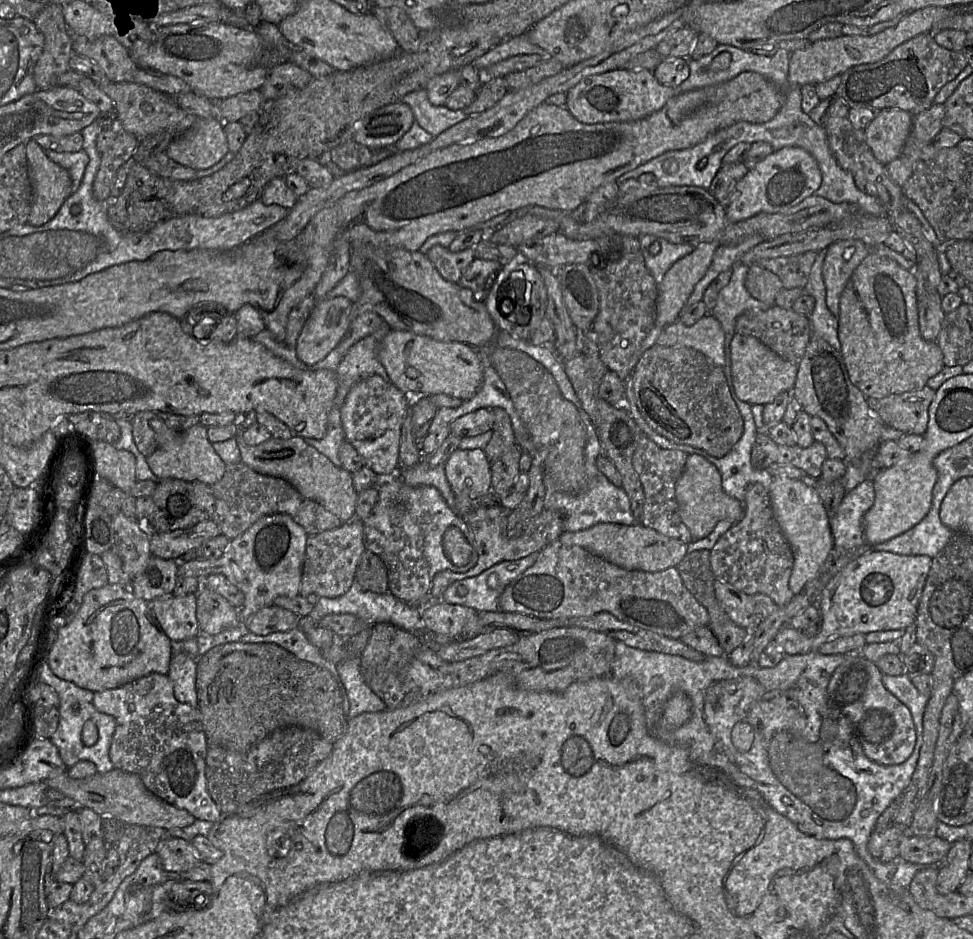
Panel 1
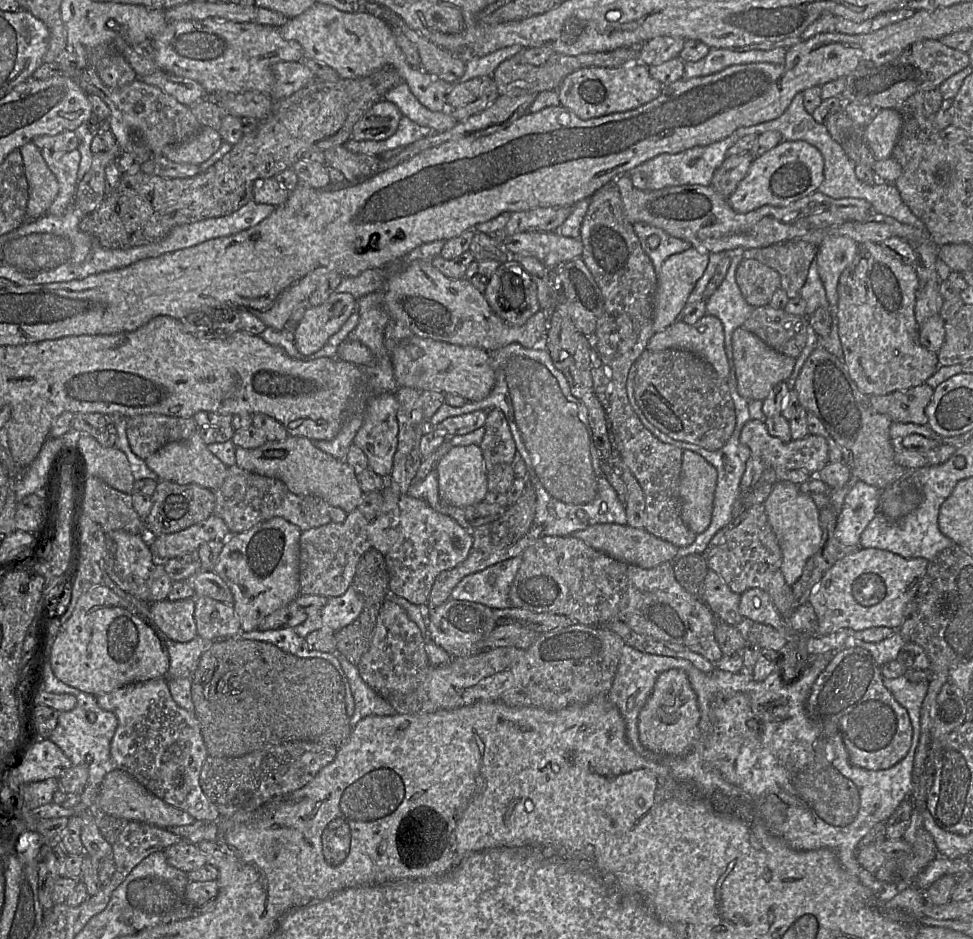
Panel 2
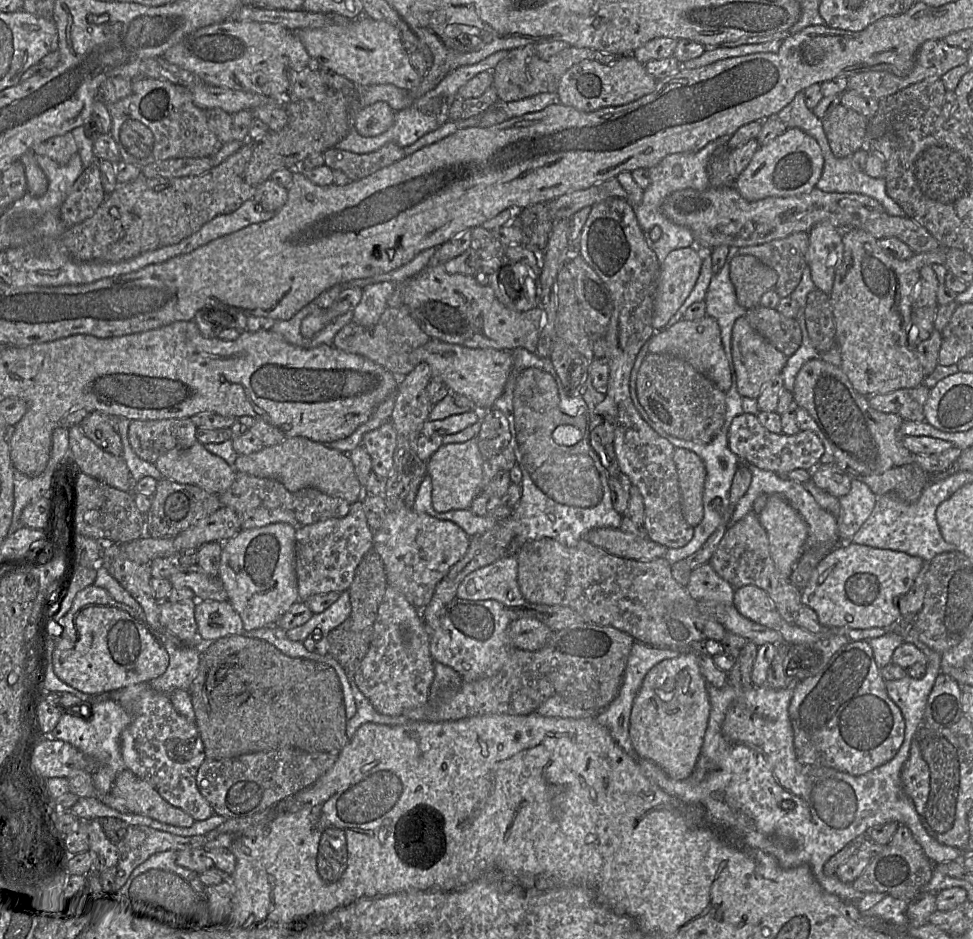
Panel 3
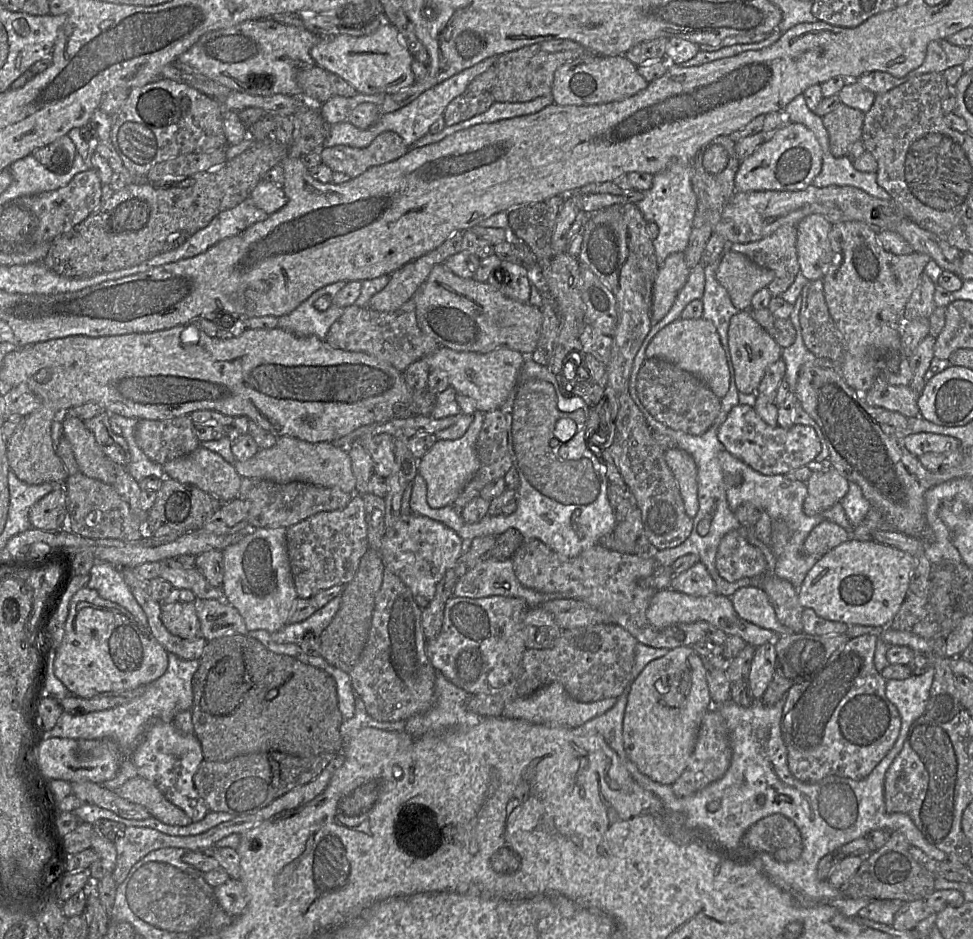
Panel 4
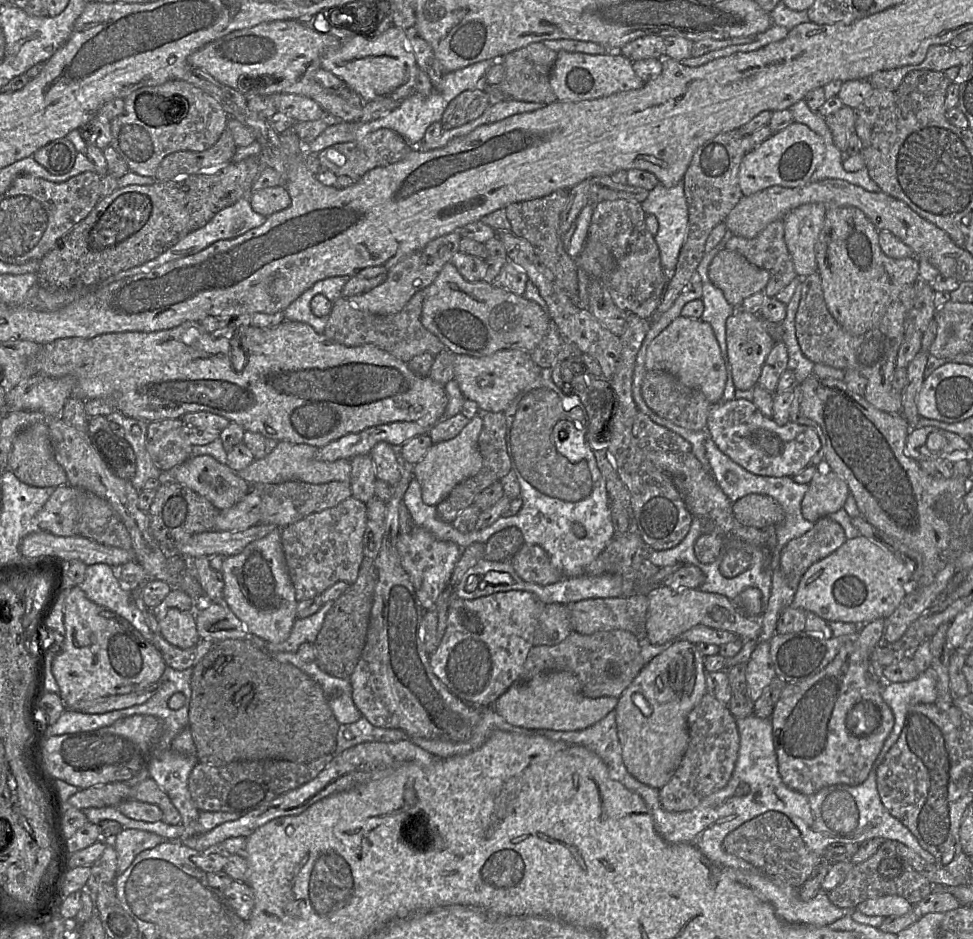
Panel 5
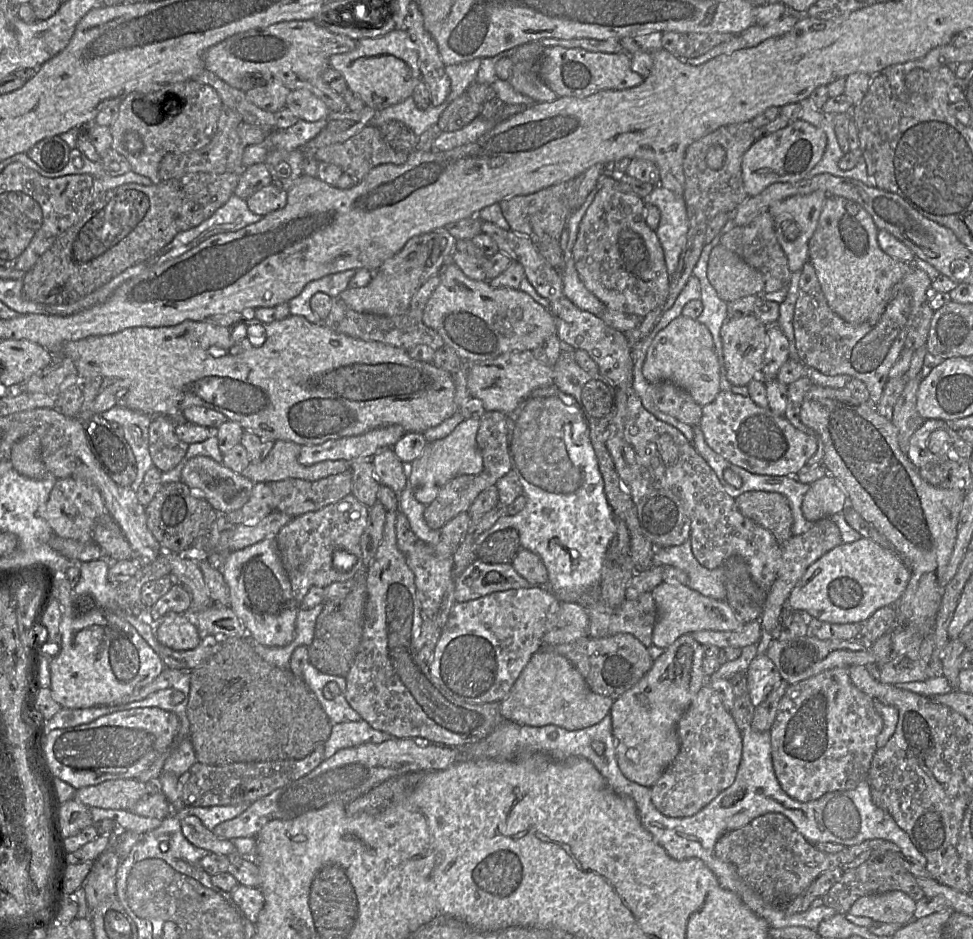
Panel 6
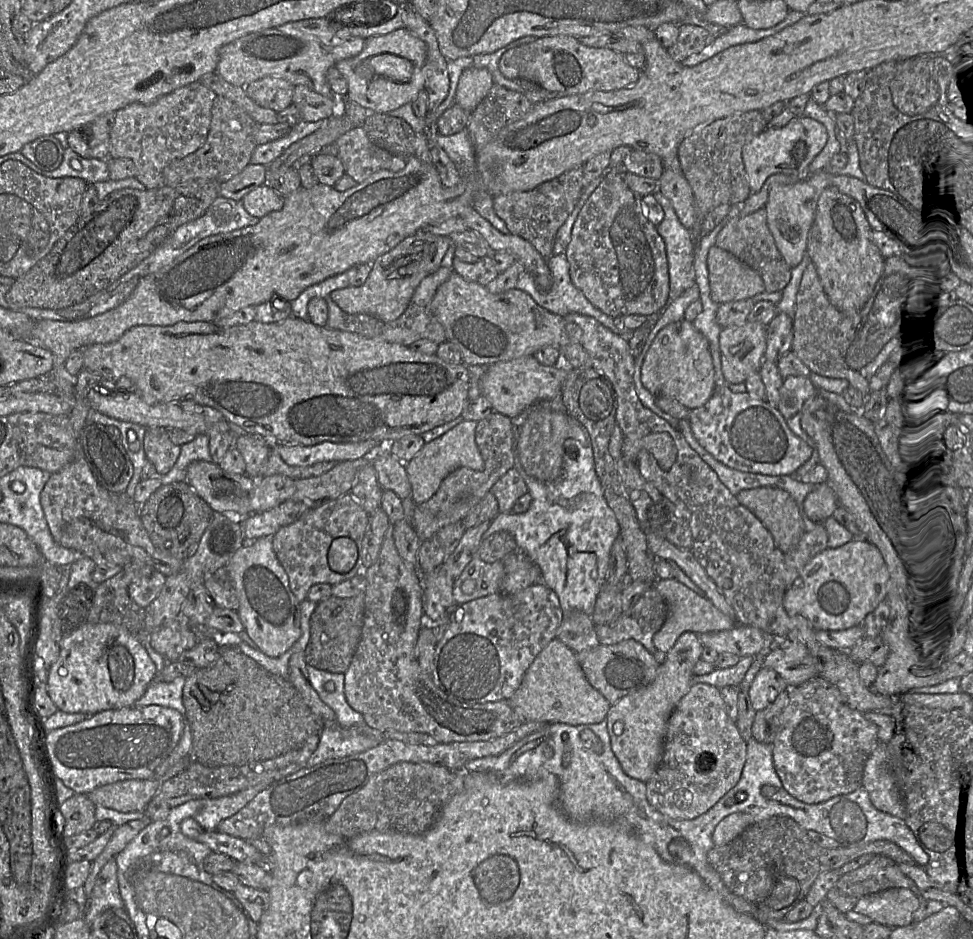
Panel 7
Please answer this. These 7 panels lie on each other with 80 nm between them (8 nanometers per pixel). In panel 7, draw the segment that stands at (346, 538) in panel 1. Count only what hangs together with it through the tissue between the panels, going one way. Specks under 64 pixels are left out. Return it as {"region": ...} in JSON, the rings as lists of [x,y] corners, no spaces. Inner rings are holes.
{"region":[[[350,494],[328,500],[311,507],[296,521],[281,527],[272,537],[274,552],[285,570],[291,591],[300,602],[307,599],[310,588],[319,583],[330,585],[353,578],[364,571],[362,562],[362,541],[370,515]],[[339,537],[348,537],[354,541],[358,559],[354,567],[346,573],[333,571],[328,564],[328,552],[332,542]]]}

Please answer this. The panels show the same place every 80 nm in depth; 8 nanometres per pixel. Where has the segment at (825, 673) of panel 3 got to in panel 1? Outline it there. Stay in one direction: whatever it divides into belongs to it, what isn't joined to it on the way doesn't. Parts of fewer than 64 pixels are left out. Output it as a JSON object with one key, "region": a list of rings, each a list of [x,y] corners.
{"region":[[[860,653],[847,654],[833,672],[827,687],[827,703],[848,719],[854,737],[871,761],[897,765],[911,755],[916,733],[909,710],[883,686],[882,673],[875,663]]]}

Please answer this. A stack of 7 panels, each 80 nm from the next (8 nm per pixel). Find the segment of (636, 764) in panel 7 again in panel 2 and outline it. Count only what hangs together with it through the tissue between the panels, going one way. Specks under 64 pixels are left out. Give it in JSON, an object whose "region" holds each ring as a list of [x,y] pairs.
{"region":[[[670,669],[661,673],[638,716],[642,746],[654,754],[685,756],[699,737],[700,711],[697,696],[685,672]]]}

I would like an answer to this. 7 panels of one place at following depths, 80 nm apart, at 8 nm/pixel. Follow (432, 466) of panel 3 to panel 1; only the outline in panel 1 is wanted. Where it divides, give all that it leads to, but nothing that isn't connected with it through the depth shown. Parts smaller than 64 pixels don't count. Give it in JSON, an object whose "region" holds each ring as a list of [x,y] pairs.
{"region":[[[481,449],[454,451],[444,463],[455,495],[479,497],[491,492],[491,463]]]}

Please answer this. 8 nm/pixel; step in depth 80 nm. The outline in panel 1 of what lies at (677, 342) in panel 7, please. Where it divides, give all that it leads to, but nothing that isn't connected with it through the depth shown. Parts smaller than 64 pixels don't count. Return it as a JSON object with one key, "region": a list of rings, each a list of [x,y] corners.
{"region":[[[706,314],[692,326],[686,326],[678,320],[666,326],[659,335],[656,345],[692,348],[723,368],[725,366],[724,340],[725,334],[720,322],[711,314]]]}

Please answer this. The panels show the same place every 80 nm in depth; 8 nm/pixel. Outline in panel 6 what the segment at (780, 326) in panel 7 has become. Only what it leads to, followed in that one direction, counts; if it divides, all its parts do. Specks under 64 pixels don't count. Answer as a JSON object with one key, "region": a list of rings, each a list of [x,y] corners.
{"region":[[[775,323],[767,326],[768,346],[764,353],[759,377],[766,383],[777,379],[781,366],[789,359],[789,341]]]}

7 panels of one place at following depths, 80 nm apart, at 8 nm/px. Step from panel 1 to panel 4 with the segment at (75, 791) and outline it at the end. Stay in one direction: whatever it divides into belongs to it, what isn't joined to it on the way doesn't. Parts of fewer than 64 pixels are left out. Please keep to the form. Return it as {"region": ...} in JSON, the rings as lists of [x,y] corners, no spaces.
{"region":[[[137,776],[129,779],[115,793],[132,803],[146,808],[152,817],[171,826],[188,826],[191,819],[172,804],[151,781]]]}

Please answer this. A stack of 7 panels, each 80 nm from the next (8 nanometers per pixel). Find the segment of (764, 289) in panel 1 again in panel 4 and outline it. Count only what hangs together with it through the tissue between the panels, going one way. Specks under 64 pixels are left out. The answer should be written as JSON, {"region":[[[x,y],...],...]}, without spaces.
{"region":[[[735,251],[724,254],[715,272],[717,281],[727,290],[730,299],[739,311],[751,308],[751,299],[756,292],[767,286],[774,279],[774,272],[760,267],[751,261],[747,256]]]}

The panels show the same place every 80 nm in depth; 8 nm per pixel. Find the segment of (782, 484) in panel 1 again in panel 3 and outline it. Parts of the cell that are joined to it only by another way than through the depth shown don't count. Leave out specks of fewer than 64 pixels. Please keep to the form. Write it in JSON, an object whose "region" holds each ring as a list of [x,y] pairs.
{"region":[[[770,495],[759,514],[767,532],[775,567],[785,578],[804,553],[808,527],[800,514],[781,495]]]}

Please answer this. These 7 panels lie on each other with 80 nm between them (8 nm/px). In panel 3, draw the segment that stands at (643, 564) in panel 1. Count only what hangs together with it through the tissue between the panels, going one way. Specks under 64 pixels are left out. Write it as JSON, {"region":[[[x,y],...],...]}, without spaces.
{"region":[[[595,528],[588,531],[583,539],[612,555],[638,561],[664,558],[668,550],[648,537],[625,533],[619,528]]]}

